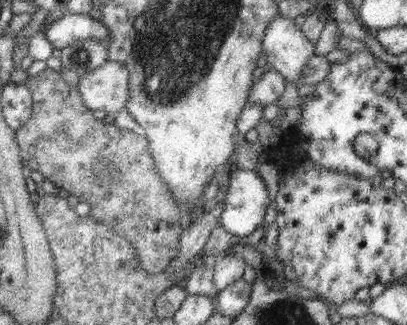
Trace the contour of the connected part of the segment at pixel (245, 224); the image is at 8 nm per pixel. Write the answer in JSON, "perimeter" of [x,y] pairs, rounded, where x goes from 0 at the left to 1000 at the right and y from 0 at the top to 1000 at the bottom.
{"perimeter":[[[572,517],[555,542],[563,566],[538,689],[555,714],[604,732],[646,689],[661,591],[629,526]]]}

